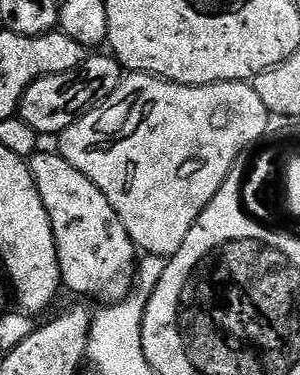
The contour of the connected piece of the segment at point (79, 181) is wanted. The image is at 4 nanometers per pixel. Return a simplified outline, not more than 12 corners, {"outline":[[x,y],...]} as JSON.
{"outline":[[40,149],[31,176],[59,277],[106,305],[135,284],[137,248],[109,197]]}

